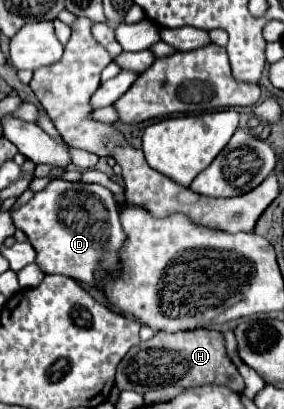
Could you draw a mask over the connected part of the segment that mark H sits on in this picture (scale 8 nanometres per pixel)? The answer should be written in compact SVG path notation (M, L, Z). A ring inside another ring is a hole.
M197 328L191 332L165 334L157 332L151 340L131 348L117 366L115 386L119 390L147 392L155 386L203 386L203 384L225 384L235 392L243 392L243 378L223 348L225 336L215 330Z

